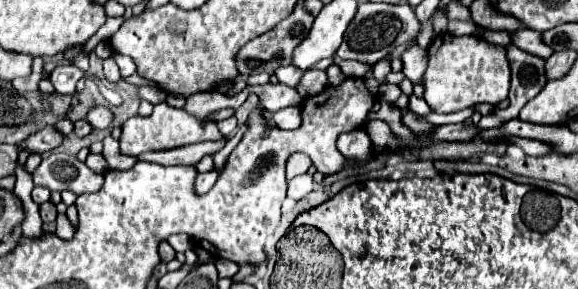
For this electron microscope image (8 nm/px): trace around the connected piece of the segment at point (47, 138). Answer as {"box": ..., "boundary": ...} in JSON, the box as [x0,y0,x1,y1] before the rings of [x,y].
{"box":[18,126,62,154],"boundary":[[[44,126],[38,132],[30,134],[24,142],[18,144],[20,150],[28,150],[30,154],[44,154],[62,144],[62,134],[54,126]]]}

